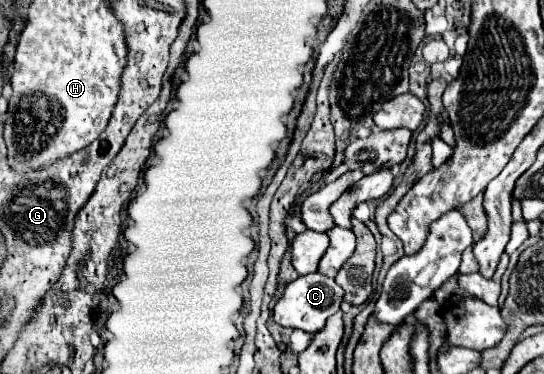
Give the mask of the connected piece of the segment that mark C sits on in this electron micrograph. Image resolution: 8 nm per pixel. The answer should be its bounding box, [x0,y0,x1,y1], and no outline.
[274,274,344,334]

